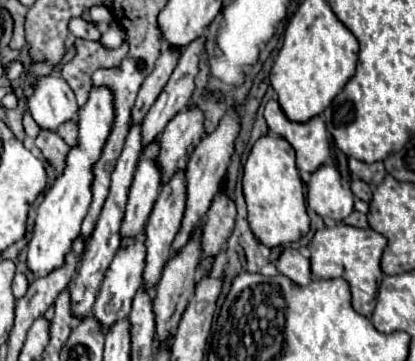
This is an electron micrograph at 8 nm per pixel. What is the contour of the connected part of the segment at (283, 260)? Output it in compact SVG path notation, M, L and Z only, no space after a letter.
M285 248L273 264L281 274L285 274L289 280L293 280L299 286L305 286L311 282L309 260L305 256L301 256L299 250L295 250L295 248Z

